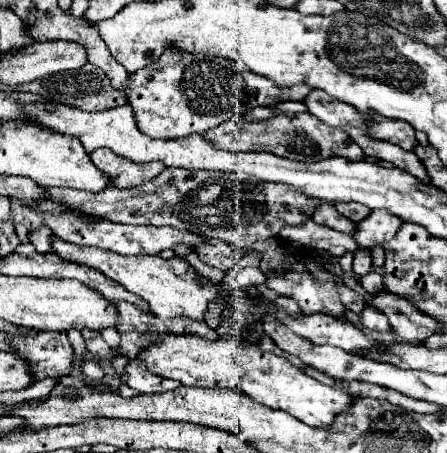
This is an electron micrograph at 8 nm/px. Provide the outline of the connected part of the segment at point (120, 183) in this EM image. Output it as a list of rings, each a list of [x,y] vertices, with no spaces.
[[[96,149],[90,155],[90,159],[98,169],[110,173],[114,185],[120,187],[120,189],[142,185],[142,183],[150,181],[152,177],[158,177],[166,169],[166,165],[162,161],[134,163],[126,157],[120,157],[116,153],[112,153],[110,149]]]

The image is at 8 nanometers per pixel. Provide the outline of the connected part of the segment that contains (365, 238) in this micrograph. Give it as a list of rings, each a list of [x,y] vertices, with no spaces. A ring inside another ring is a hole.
[[[372,211],[364,221],[356,223],[358,231],[354,233],[354,239],[362,245],[362,247],[376,247],[376,245],[384,245],[386,241],[390,241],[400,225],[404,221],[400,217],[394,217],[392,213],[386,211]]]

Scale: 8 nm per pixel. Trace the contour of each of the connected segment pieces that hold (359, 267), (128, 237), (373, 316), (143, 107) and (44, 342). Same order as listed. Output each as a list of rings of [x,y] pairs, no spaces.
[[[358,251],[358,253],[354,255],[354,273],[356,273],[358,277],[370,273],[370,265],[372,265],[372,263],[370,263],[370,257],[368,257],[366,251]]]
[[[44,213],[40,217],[44,219],[46,225],[42,224],[39,229],[34,229],[36,235],[30,237],[30,243],[34,243],[34,247],[39,253],[46,253],[50,250],[49,235],[52,233],[62,237],[64,241],[70,241],[70,243],[76,243],[76,245],[92,245],[92,247],[108,249],[108,251],[122,253],[122,255],[160,255],[164,249],[172,249],[176,245],[186,245],[188,249],[196,249],[198,245],[206,243],[204,237],[194,235],[190,231],[178,231],[174,227],[120,225],[120,223],[112,223],[112,221],[104,221],[104,219],[98,219],[96,223],[86,223],[86,221],[82,221],[80,217],[76,217],[72,213],[66,213],[66,215]]]
[[[364,307],[364,311],[360,313],[360,325],[366,329],[372,329],[372,331],[378,331],[378,333],[392,331],[384,313],[378,313],[378,309],[374,309],[374,307]]]
[[[168,45],[164,53],[158,57],[158,61],[146,65],[138,73],[128,75],[128,81],[124,83],[124,91],[126,91],[130,107],[134,109],[136,125],[138,129],[142,129],[142,133],[146,133],[148,137],[156,137],[156,139],[178,139],[178,137],[186,137],[192,133],[204,133],[220,125],[222,121],[240,117],[246,111],[260,107],[260,105],[276,105],[282,101],[306,101],[308,93],[314,91],[314,87],[292,85],[292,87],[280,89],[278,85],[274,85],[274,81],[262,75],[254,75],[252,71],[238,71],[230,59],[202,55],[202,53],[186,53]]]
[[[38,333],[32,337],[10,335],[12,345],[18,349],[18,355],[30,363],[34,369],[34,379],[44,377],[62,377],[72,369],[74,349],[66,333]]]

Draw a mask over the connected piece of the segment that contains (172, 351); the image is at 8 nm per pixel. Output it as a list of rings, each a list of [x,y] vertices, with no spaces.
[[[162,335],[160,343],[146,347],[138,359],[142,359],[148,371],[156,375],[176,379],[188,387],[232,389],[236,393],[244,393],[250,399],[270,409],[286,411],[298,421],[316,429],[328,429],[338,409],[348,409],[356,401],[350,393],[322,385],[320,381],[308,377],[286,357],[260,351],[256,343],[234,337],[218,337],[218,341],[206,341],[196,335]]]

